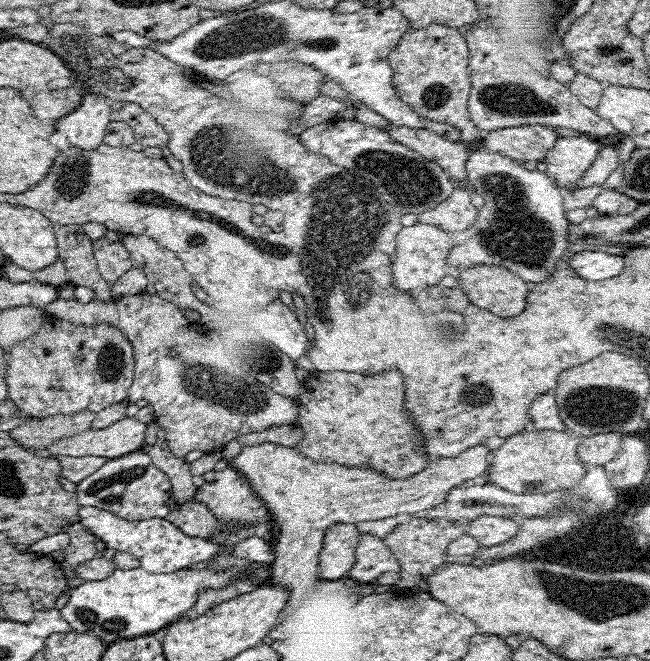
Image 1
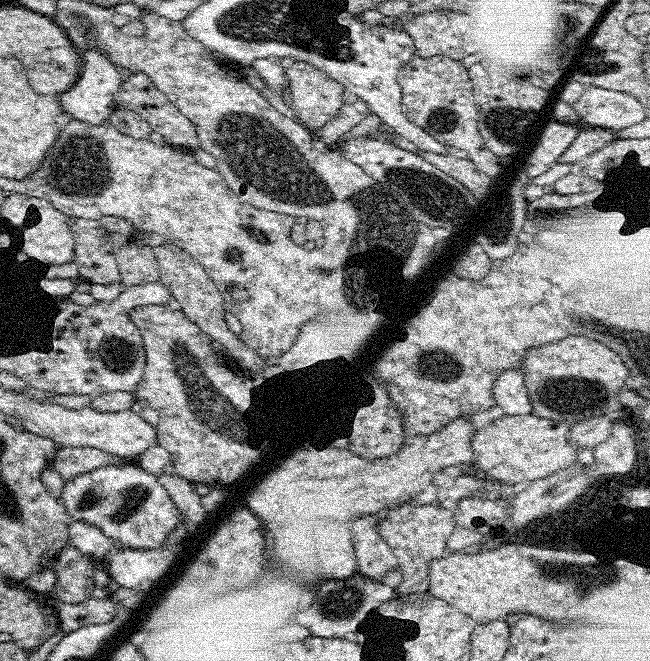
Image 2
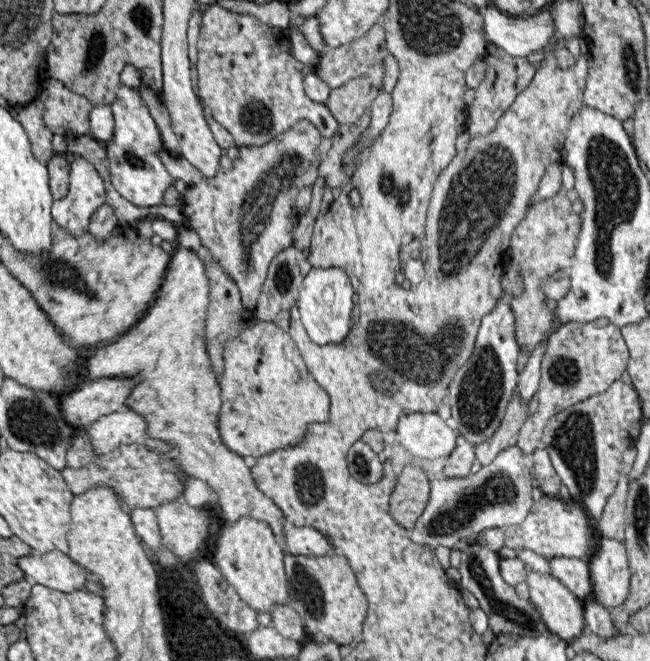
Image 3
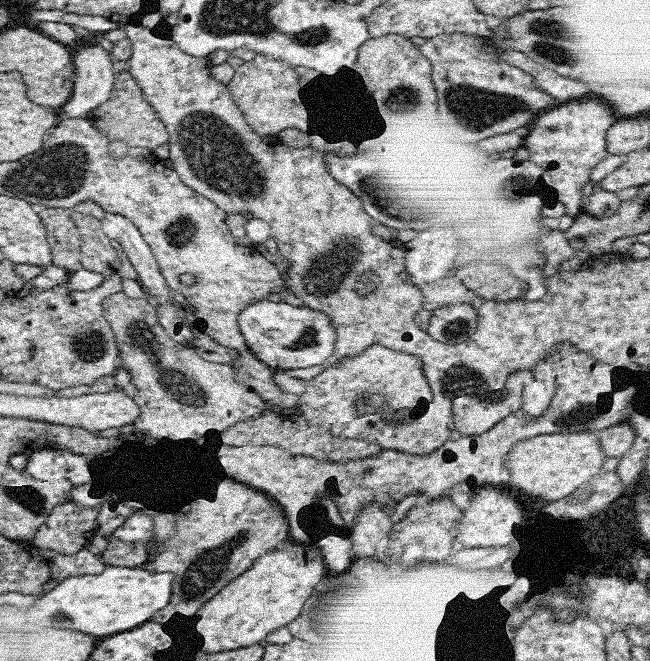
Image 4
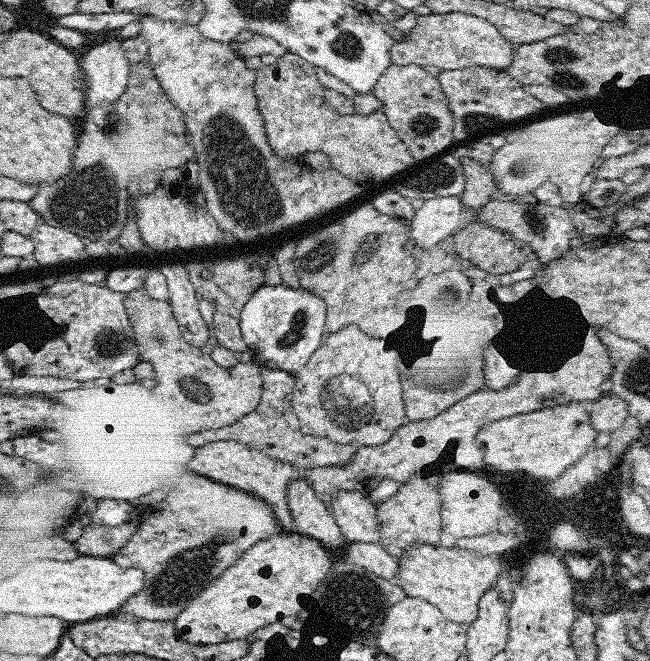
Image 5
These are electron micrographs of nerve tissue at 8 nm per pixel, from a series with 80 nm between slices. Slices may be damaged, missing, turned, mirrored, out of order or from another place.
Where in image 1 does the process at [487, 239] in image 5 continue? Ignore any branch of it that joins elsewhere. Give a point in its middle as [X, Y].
[501, 291]

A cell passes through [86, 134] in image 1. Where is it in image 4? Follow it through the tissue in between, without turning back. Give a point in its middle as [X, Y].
[95, 80]

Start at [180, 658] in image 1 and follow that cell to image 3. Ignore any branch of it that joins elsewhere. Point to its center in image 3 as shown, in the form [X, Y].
[9, 331]

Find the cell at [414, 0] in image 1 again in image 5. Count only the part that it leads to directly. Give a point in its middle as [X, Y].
[455, 41]

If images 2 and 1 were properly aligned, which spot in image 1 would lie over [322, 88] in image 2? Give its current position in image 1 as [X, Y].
[301, 84]

